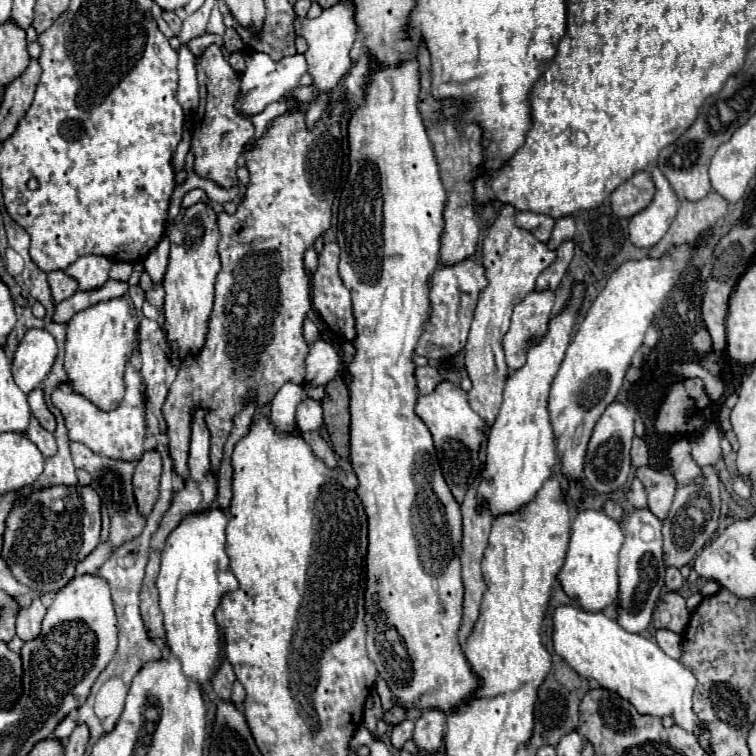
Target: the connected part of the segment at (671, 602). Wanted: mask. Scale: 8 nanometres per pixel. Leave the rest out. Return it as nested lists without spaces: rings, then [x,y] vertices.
[[[665,593],[659,599],[657,609],[653,611],[653,625],[657,629],[669,629],[677,635],[685,631],[689,623],[689,611],[685,607],[685,599],[679,593]]]

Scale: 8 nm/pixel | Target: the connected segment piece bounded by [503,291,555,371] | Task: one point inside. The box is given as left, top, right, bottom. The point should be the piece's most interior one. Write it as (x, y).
(530, 320)

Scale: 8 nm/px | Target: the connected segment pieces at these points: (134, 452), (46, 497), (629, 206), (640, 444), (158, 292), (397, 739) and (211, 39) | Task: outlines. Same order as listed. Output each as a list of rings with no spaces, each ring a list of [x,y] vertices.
[[[131,359],[127,361],[127,369],[131,369],[131,371],[125,371],[125,385],[127,385],[125,397],[123,397],[121,405],[111,413],[99,411],[91,401],[73,393],[69,387],[57,387],[51,393],[51,401],[61,411],[71,441],[79,441],[79,443],[87,445],[93,453],[103,455],[103,457],[137,461],[143,455],[143,439],[145,439],[143,381],[141,381],[139,371],[133,367]]]
[[[57,485],[17,499],[7,517],[3,557],[13,577],[37,593],[65,587],[75,577],[75,565],[85,559],[101,535],[101,499],[91,485]]]
[[[637,171],[629,181],[617,187],[611,195],[611,209],[617,217],[633,217],[639,211],[647,209],[651,199],[655,197],[655,185],[651,173]]]
[[[635,437],[635,439],[633,439],[631,463],[633,463],[633,467],[647,465],[647,445],[645,445],[645,441],[643,439],[639,439],[639,437]]]
[[[153,285],[151,289],[145,291],[145,301],[149,301],[155,307],[163,307],[163,297],[165,297],[165,291],[161,285]]]
[[[405,719],[403,723],[399,723],[399,725],[393,727],[393,731],[391,731],[391,743],[393,743],[395,749],[401,749],[405,745],[405,741],[413,737],[413,727],[415,727],[415,723],[411,719]]]
[[[203,33],[203,35],[193,37],[193,39],[189,41],[189,49],[191,49],[191,53],[193,53],[193,55],[201,57],[201,55],[203,55],[203,51],[205,51],[209,45],[213,45],[213,43],[215,43],[215,35]]]

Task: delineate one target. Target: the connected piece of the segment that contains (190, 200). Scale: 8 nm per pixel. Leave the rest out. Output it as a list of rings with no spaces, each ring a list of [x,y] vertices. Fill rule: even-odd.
[[[191,189],[185,197],[183,197],[183,207],[191,207],[195,203],[207,203],[211,207],[211,199],[207,197],[207,193],[203,189]]]

